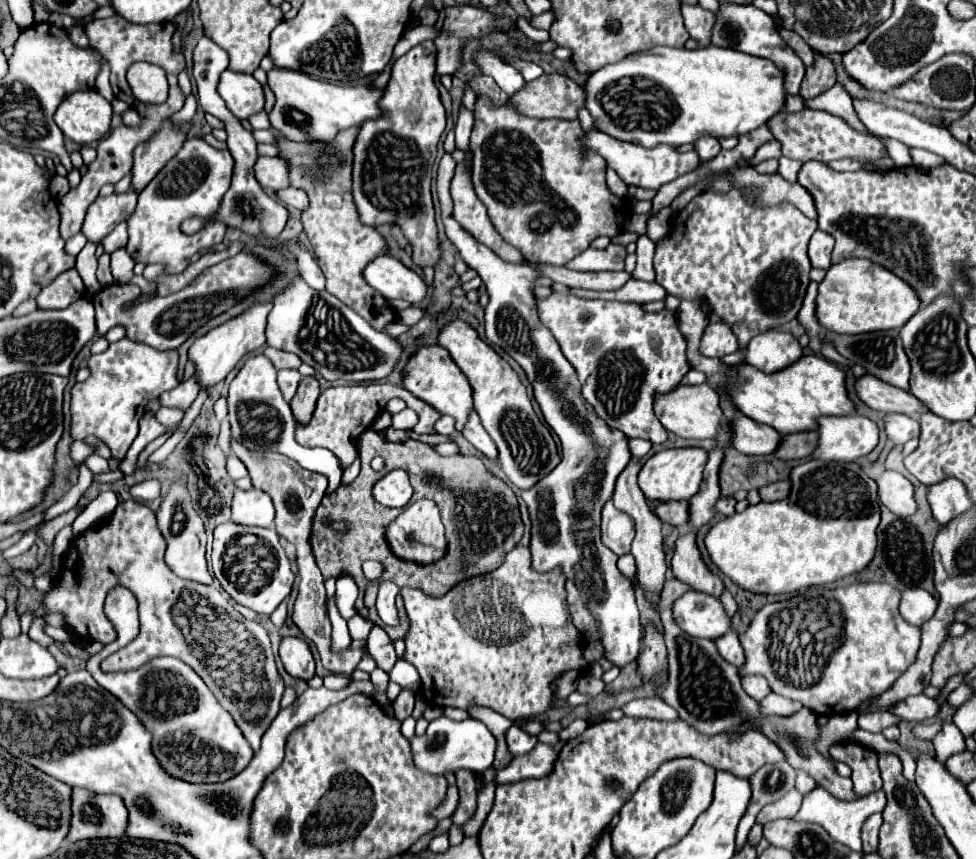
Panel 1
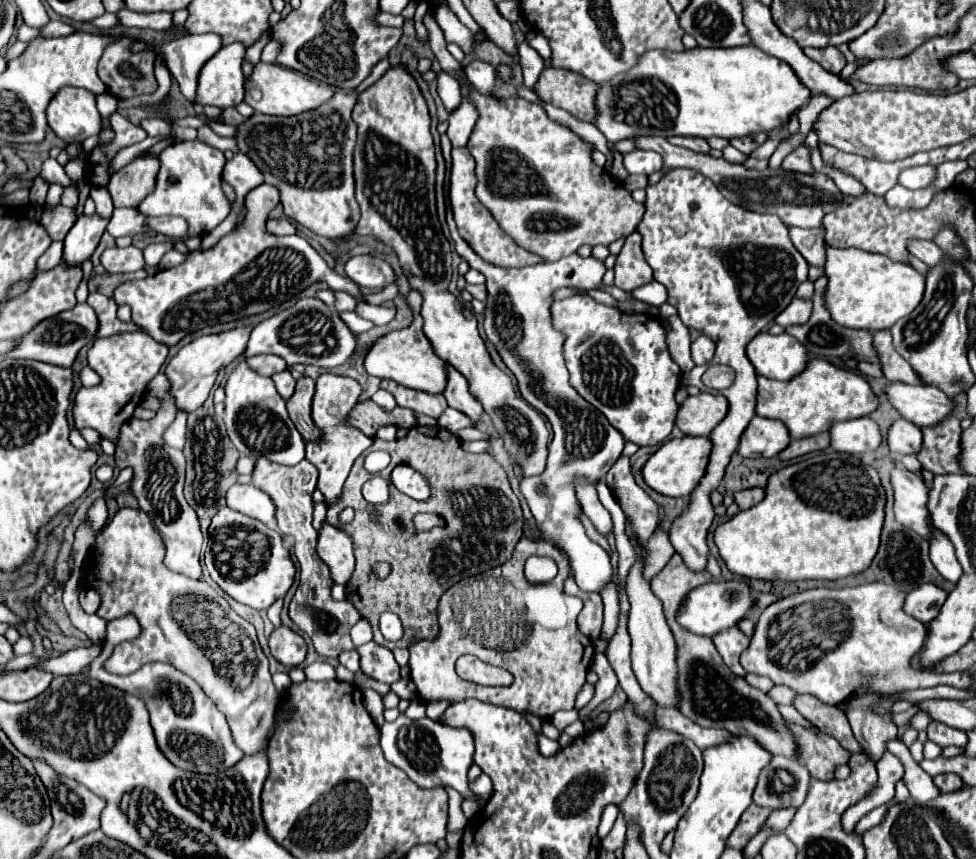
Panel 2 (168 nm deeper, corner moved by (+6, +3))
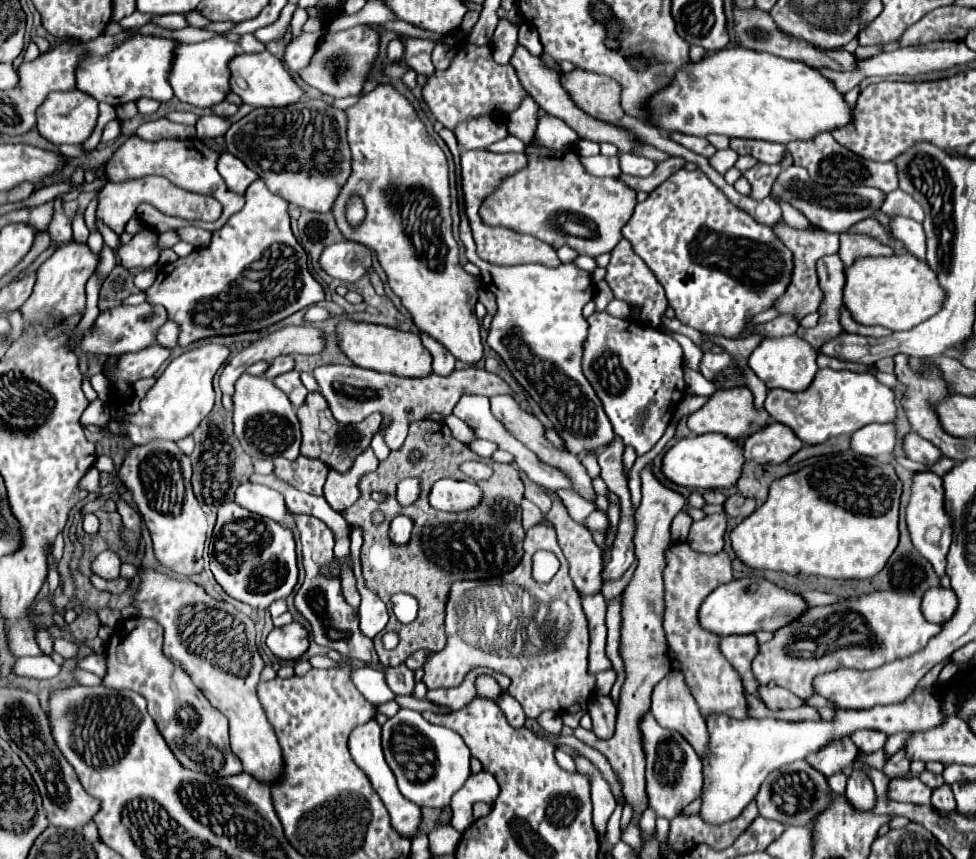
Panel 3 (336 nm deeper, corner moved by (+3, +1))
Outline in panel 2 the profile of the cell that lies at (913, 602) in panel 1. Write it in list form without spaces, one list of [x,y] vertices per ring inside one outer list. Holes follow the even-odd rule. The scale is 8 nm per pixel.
[[[923,584],[923,586],[917,586],[915,590],[907,592],[903,610],[921,622],[929,622],[939,614],[945,600],[947,600],[947,594],[941,588]]]

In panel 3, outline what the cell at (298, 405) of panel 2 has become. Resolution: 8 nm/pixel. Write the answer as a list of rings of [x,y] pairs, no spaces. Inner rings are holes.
[[[310,392],[306,398],[306,404],[302,404],[302,408],[298,408],[298,420],[302,424],[300,454],[306,458],[318,458],[336,472],[348,472],[350,466],[354,464],[356,456],[362,454],[370,446],[370,440],[374,438],[374,434],[382,422],[382,416],[374,414],[374,416],[368,416],[366,420],[358,422],[358,424],[340,424],[332,416],[322,394]]]

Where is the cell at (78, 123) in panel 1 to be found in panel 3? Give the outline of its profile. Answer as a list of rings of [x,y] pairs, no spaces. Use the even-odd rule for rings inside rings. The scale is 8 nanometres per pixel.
[[[78,90],[52,92],[44,104],[36,110],[36,128],[42,138],[60,146],[60,144],[82,144],[90,138],[98,118],[98,102],[92,96],[86,96]]]

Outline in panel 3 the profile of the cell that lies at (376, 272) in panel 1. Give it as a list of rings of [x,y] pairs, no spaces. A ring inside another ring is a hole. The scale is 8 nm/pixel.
[[[336,242],[322,250],[318,264],[332,278],[356,282],[366,276],[366,270],[372,266],[372,252],[358,242]]]

